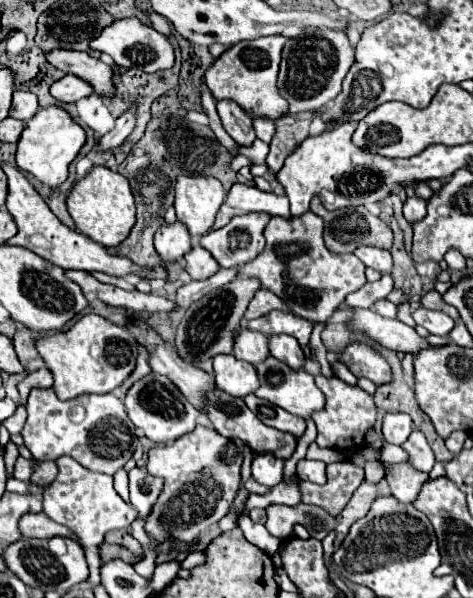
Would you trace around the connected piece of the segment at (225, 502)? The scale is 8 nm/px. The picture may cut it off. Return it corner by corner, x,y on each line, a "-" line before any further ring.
200,424
192,432
174,440
172,444
150,448
146,470
148,474
160,476
166,482
158,502
146,518
146,526
144,519
139,517
131,524
131,534
140,542
145,554
143,561
134,565
139,575
150,580
156,567
157,554
148,534
154,540
162,540
162,536
178,536
178,540
182,542
192,542
194,538
198,538
200,532
204,532
208,526
218,522
218,518
230,512
240,486
242,448
244,444
240,440
224,438
214,428

